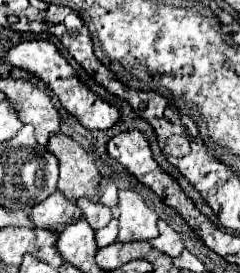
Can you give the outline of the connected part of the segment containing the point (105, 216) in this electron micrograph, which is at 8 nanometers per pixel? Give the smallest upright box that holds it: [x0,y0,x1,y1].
[75,199,111,231]

